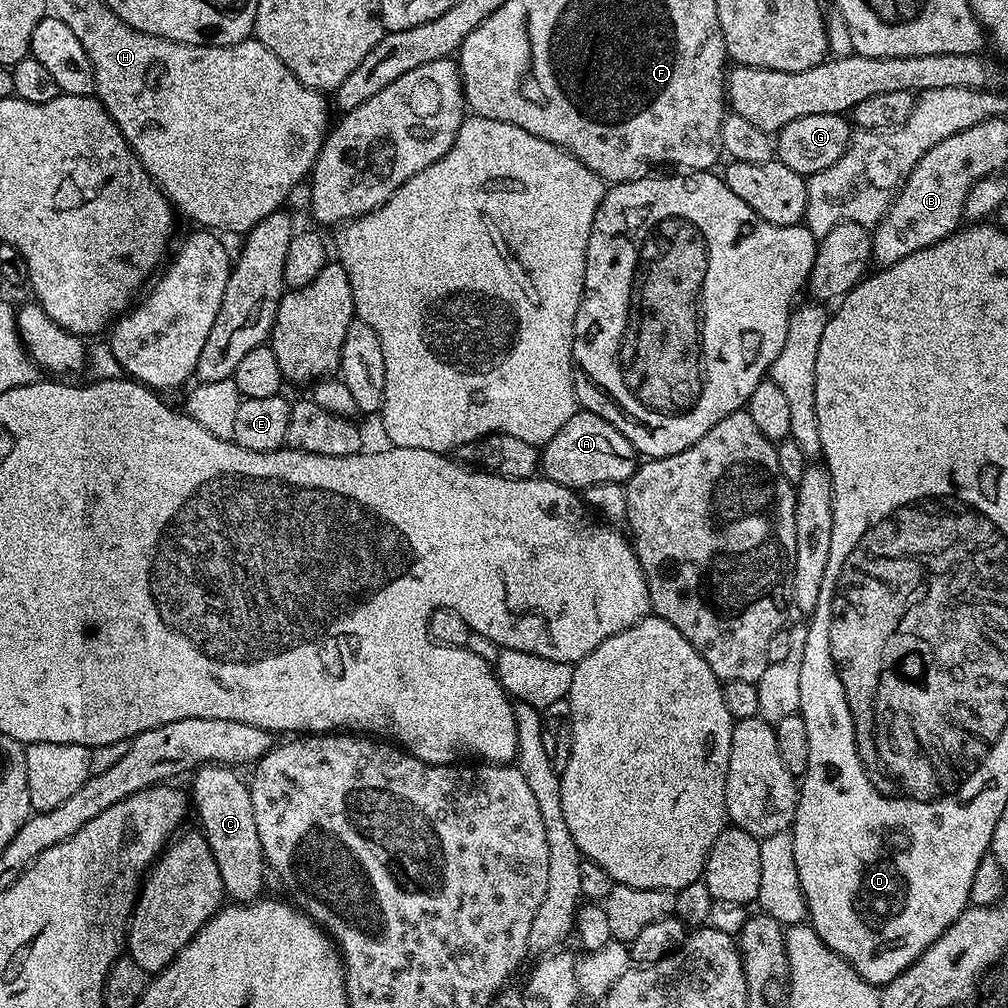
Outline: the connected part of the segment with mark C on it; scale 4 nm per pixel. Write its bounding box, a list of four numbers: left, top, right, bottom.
[190,764,266,902]

